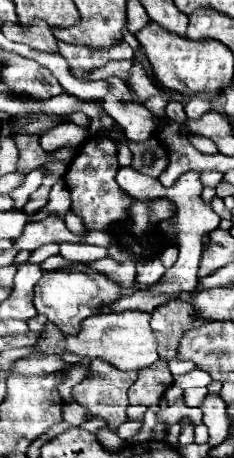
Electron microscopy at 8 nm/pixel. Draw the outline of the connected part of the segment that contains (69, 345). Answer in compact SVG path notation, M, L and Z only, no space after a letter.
M124 311L124 313L100 313L82 321L82 331L78 335L64 335L54 323L46 323L40 339L36 343L36 351L42 355L58 355L62 351L72 351L82 357L100 357L122 371L150 367L158 359L158 343L156 333L150 327L150 313L140 311Z

